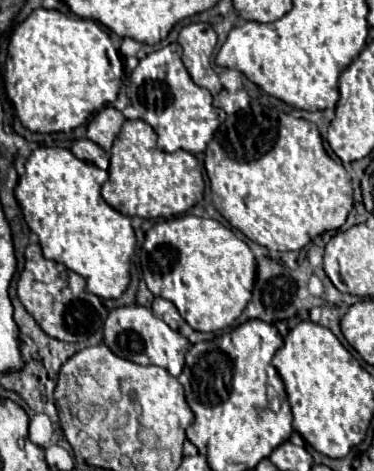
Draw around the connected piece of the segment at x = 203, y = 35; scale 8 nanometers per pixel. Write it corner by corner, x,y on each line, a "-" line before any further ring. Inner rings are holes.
209,23
185,25
179,33
177,43
183,47
183,63
199,87
209,89
213,95
223,87
219,75
211,66
213,49
217,45
217,33

